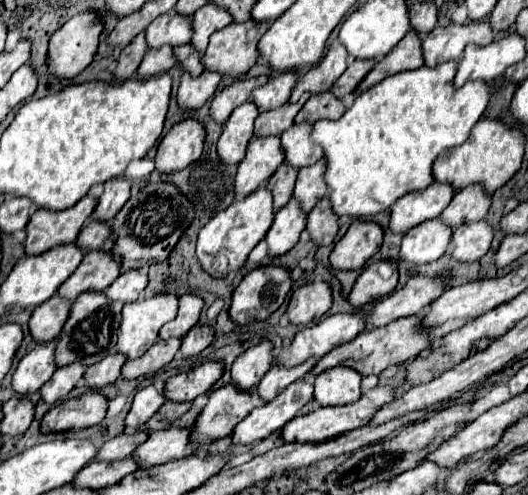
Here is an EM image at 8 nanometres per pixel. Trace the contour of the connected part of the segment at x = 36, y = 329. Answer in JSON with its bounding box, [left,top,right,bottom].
[30,295,72,343]

